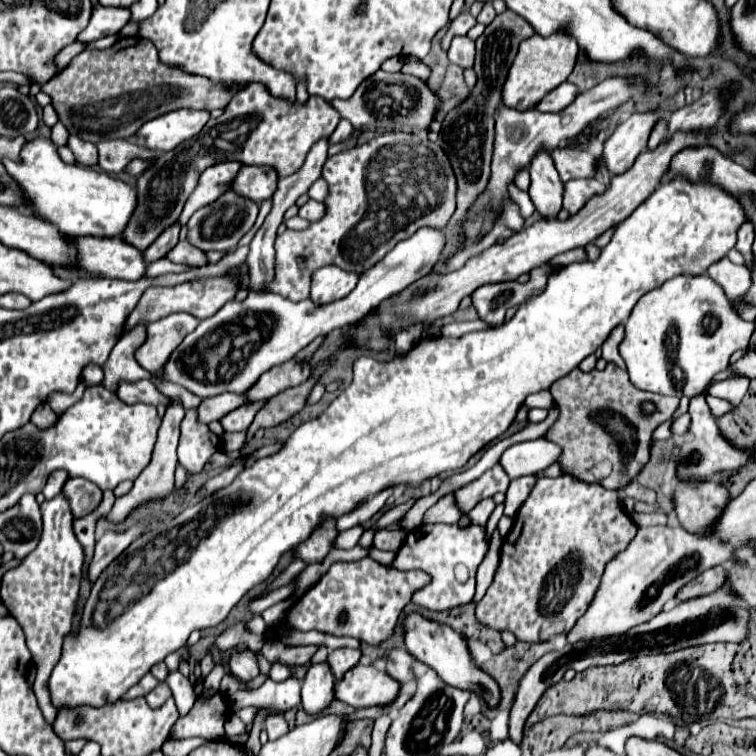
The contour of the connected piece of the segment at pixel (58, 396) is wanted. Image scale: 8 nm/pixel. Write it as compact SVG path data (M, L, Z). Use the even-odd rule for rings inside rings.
M80 382L72 394L65 394L63 392L55 392L47 398L49 406L55 410L55 414L63 414L63 410L67 410L71 404L78 402L84 394L86 385Z

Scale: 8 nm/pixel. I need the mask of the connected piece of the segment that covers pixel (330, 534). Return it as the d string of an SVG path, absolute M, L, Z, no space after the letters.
M327 522L327 526L319 526L319 530L315 530L315 534L311 534L311 538L303 542L303 546L295 548L295 558L303 562L321 562L333 548L335 536L337 536L335 522Z

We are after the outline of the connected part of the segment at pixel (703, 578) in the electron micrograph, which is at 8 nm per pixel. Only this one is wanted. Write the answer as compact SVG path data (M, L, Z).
M715 566L715 568L709 568L705 570L703 574L699 574L697 578L693 578L689 584L685 584L679 592L677 592L677 600L683 602L683 600L691 600L695 596L703 596L703 594L709 594L717 588L721 588L725 582L725 568L723 566Z

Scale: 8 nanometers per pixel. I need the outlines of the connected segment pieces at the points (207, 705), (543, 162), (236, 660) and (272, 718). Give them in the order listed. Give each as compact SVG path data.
M215 694L209 700L197 700L193 710L179 718L171 730L171 738L187 736L225 736L223 724L229 716L229 702L225 696Z
M539 150L533 156L529 164L529 174L531 174L529 196L535 208L541 212L541 216L555 218L555 214L563 208L561 206L563 182L555 170L549 150Z
M243 650L243 652L235 652L229 658L229 670L243 678L243 680L251 680L259 674L259 666L257 666L257 654L253 650Z
M267 714L267 720L265 720L265 730L269 734L269 740L275 740L283 734L287 734L287 720L283 718L283 714Z

